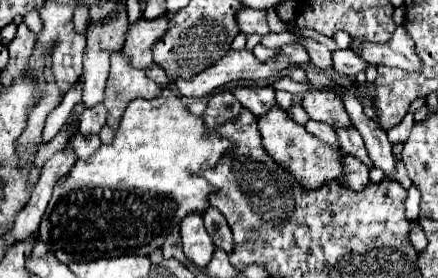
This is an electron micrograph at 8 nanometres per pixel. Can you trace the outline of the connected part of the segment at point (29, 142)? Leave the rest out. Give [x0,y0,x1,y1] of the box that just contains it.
[18,83,62,165]

